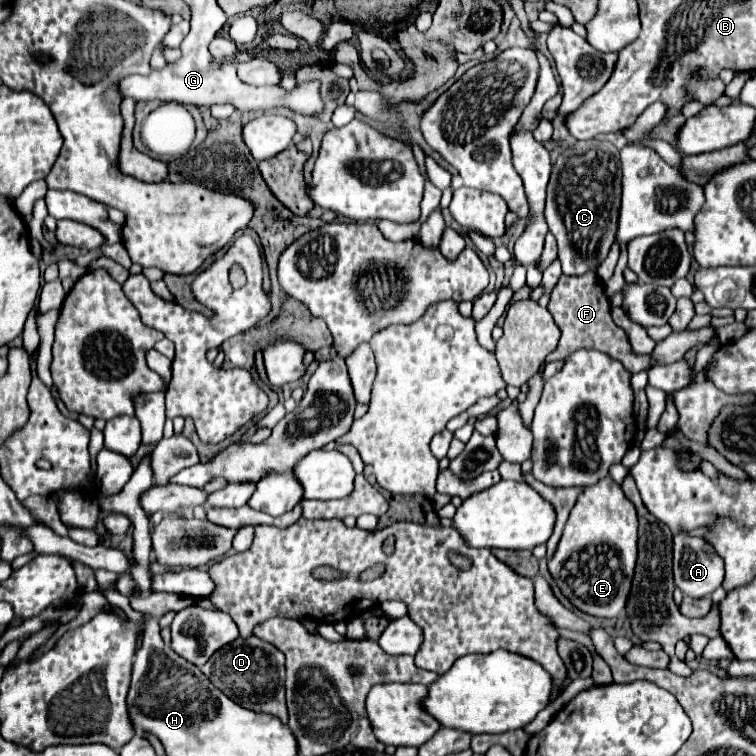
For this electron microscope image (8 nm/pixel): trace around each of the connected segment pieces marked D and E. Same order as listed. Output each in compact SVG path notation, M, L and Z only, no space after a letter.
M250 636L246 640L236 638L234 642L214 652L214 656L204 664L204 676L240 706L256 712L268 712L278 716L284 724L288 722L288 710L284 698L284 690L286 690L284 654L278 648L274 648L274 644L266 644L256 636Z
M606 476L598 484L588 486L578 498L558 548L548 560L548 570L574 608L598 618L616 618L626 608L626 596L630 594L638 556L636 542L636 508L626 500L622 488Z

